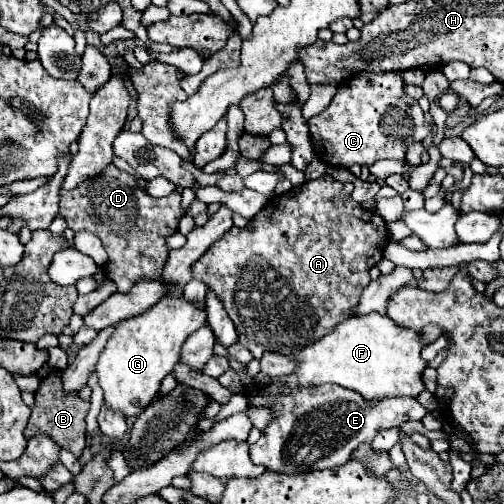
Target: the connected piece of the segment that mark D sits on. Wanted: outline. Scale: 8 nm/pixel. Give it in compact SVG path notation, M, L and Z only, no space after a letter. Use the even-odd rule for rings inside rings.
M113 164L107 170L103 170L103 174L77 186L71 194L61 194L61 202L59 202L59 216L65 218L67 226L73 232L89 230L101 238L101 242L109 254L109 262L103 266L105 276L117 284L117 290L121 294L127 294L139 280L159 278L159 270L163 270L163 262L167 262L167 254L169 254L165 238L177 232L181 214L183 214L181 212L181 192L175 190L165 198L153 198L147 192L139 190L139 186L135 184L135 178L131 174L117 170Z

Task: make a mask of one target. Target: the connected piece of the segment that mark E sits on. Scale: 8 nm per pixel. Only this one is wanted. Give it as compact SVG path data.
M289 382L293 392L281 394L279 388L271 388L271 408L275 410L275 420L263 430L259 442L249 446L249 454L253 464L263 464L271 472L315 472L325 468L335 468L345 464L351 458L351 452L363 444L371 442L377 432L399 428L405 420L421 420L427 410L415 400L407 396L385 398L375 402L373 406L353 390L341 386L309 386L301 388L295 382Z

